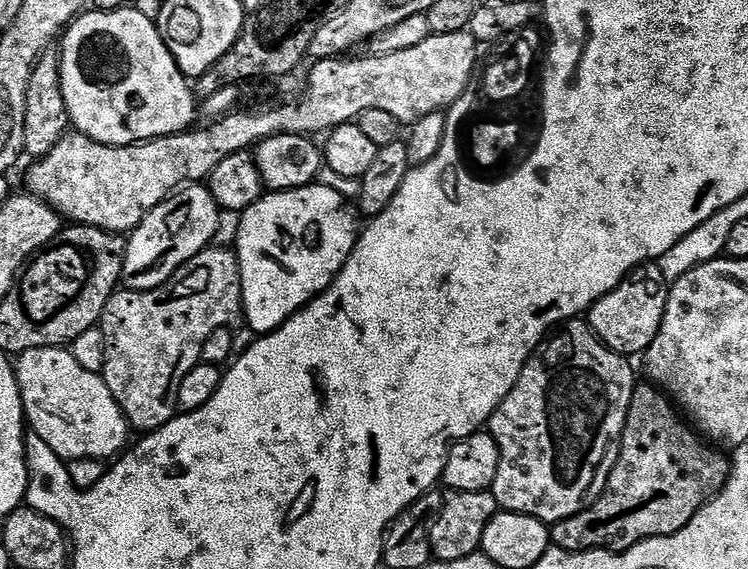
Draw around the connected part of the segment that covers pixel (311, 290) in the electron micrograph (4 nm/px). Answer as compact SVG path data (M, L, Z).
M313 182L306 185L305 188L295 188L294 190L286 190L285 192L268 192L261 195L258 202L254 202L247 210L239 213L238 220L240 220L240 229L236 232L236 246L234 245L234 253L237 258L237 266L240 268L241 278L241 298L243 300L243 319L248 319L250 327L256 331L256 334L267 334L275 332L276 329L281 328L288 319L292 317L295 312L305 308L310 301L316 299L321 292L326 291L327 288L335 280L336 276L342 269L344 263L350 258L350 254L356 249L356 242L358 239L358 227L356 228L356 220L358 216L355 211L348 209L348 204L344 201L344 196L336 188L331 188L328 184L320 184L321 182Z

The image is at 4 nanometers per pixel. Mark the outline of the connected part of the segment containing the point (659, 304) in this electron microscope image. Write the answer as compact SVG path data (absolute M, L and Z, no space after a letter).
M649 262L633 272L629 272L614 290L610 290L597 304L586 313L586 323L597 340L600 340L613 352L619 352L625 358L647 352L650 342L662 326L662 318L668 301L669 285L662 270Z

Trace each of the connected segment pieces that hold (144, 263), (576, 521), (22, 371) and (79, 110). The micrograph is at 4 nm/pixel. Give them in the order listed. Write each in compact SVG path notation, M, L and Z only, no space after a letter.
M185 186L175 194L163 200L146 218L130 233L124 250L124 265L120 275L123 287L131 292L152 291L162 287L176 271L187 261L213 243L212 235L220 224L221 209L216 207L207 187Z
M637 383L636 389L632 391L632 401L626 414L626 426L620 436L620 457L614 462L614 470L610 470L610 478L602 494L590 507L582 510L578 515L551 525L551 543L567 552L597 550L624 552L644 539L658 538L659 535L672 536L682 531L698 514L700 508L722 491L731 472L729 457L723 451L705 443L685 423L681 413L674 407L673 401L665 393L651 383Z
M67 347L26 350L19 353L17 360L20 361L15 361L14 364L16 381L24 403L27 427L35 436L42 438L42 442L46 442L46 446L50 446L50 450L54 450L54 454L61 460L65 462L74 460L108 462L119 457L129 447L130 425L123 410L115 401L114 395L107 389L107 384L101 373L91 373L84 370Z
M128 6L116 12L88 10L68 25L63 40L64 45L58 48L60 81L68 118L75 131L110 146L130 146L142 140L157 140L159 136L175 136L193 127L196 108L198 112L193 85L180 71L151 15Z

